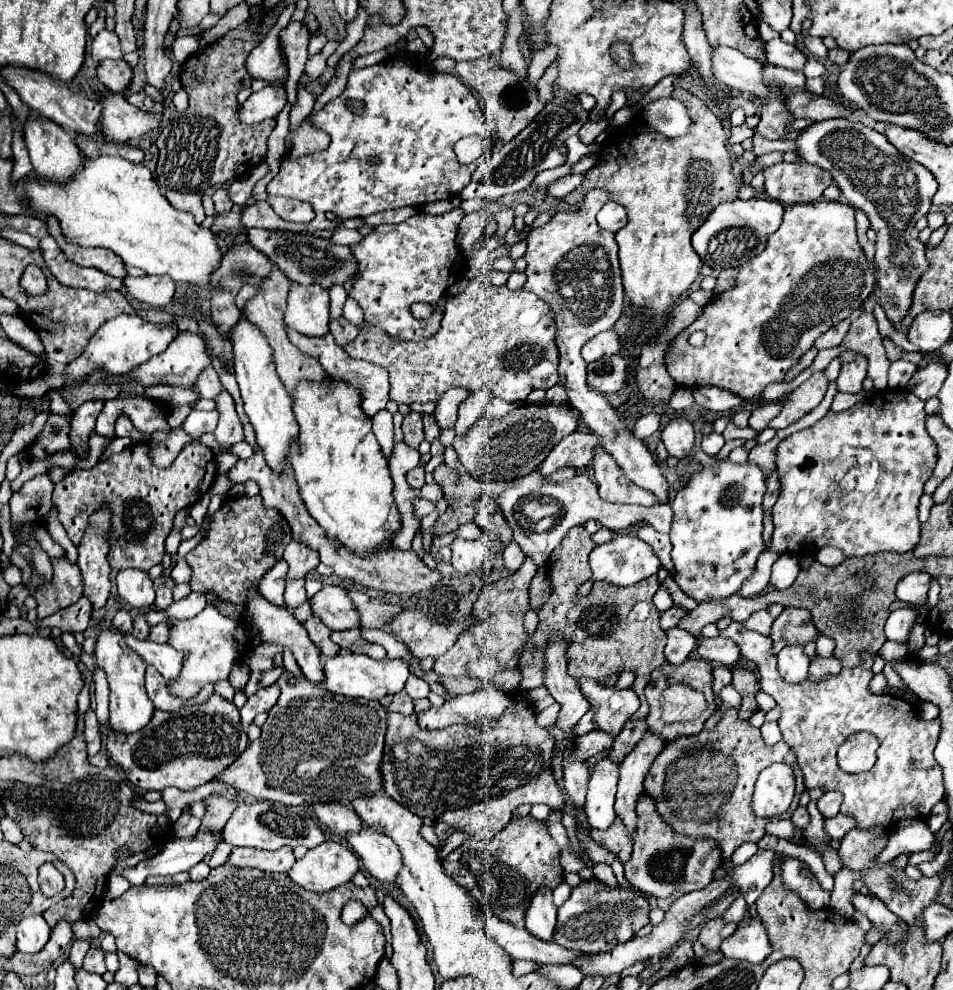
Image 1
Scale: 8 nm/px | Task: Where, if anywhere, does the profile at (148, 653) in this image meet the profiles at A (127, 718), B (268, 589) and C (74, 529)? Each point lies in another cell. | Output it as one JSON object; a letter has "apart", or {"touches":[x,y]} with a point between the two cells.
{"A":{"touches":[133,650]},"B":"apart","C":"apart"}

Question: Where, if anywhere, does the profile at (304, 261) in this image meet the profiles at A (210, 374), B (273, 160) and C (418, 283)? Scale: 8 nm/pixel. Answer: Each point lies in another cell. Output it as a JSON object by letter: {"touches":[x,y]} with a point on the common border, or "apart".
{"A":"apart","B":"apart","C":{"touches":[357,263]}}

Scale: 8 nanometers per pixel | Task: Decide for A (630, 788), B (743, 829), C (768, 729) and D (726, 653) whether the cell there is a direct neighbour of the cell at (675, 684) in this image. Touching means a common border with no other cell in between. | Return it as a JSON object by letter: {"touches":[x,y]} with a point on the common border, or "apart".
{"A":{"touches":[657,734]},"B":{"touches":[685,734]},"C":"apart","D":{"touches":[707,661]}}

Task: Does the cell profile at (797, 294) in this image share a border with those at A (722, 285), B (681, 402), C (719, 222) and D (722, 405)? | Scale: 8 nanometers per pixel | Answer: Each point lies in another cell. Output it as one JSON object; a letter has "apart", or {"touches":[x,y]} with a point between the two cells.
{"A":{"touches":[733,286]},"B":{"touches":[684,387]},"C":{"touches":[767,239]},"D":{"touches":[720,388]}}

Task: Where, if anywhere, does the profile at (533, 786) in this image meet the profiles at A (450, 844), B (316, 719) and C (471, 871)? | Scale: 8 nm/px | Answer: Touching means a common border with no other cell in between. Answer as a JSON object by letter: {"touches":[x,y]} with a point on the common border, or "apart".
{"A":{"touches":[462,832]},"B":{"touches":[383,752]},"C":{"touches":[494,835]}}

